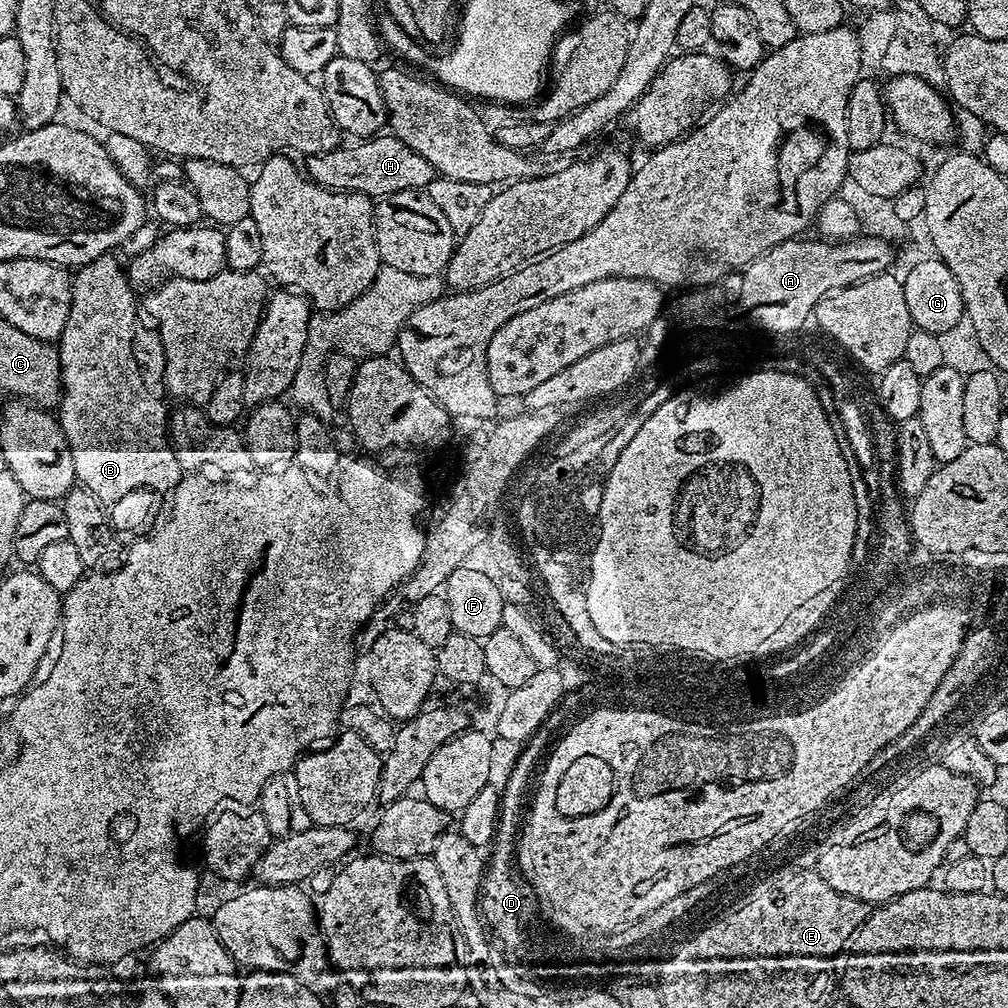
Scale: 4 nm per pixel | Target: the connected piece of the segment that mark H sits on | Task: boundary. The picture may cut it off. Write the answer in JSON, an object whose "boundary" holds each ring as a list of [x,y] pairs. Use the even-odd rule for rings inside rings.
{"boundary":[[[377,134],[359,142],[348,142],[307,157],[306,175],[318,186],[334,192],[357,192],[363,196],[383,198],[398,194],[398,190],[424,190],[438,173],[418,150],[410,150],[406,142],[391,134]],[[345,147],[345,148],[344,148]]]}

